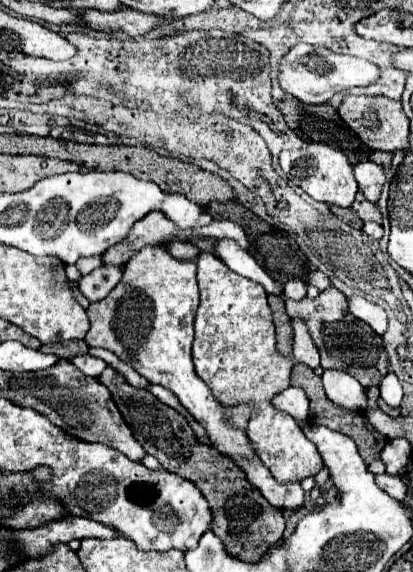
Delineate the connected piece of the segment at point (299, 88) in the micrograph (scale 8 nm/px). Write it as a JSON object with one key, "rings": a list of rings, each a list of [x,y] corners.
{"rings":[[[313,44],[293,46],[283,56],[281,74],[279,74],[281,88],[305,104],[323,104],[323,102],[329,102],[339,92],[345,92],[357,86],[369,86],[369,84],[375,84],[377,80],[379,80],[377,64],[363,58],[355,58],[355,56],[335,54],[323,46],[313,46]]]}

